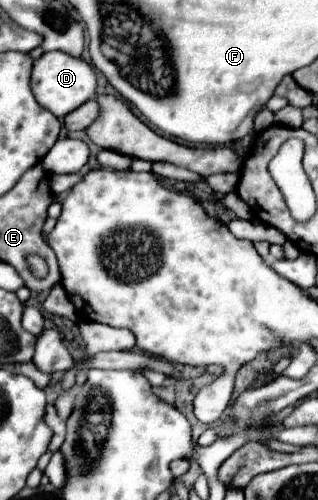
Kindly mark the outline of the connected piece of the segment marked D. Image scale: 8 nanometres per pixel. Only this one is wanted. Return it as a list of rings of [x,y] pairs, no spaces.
[[[44,52],[34,62],[30,88],[40,106],[48,108],[56,118],[64,118],[68,112],[96,96],[96,74],[82,58],[72,58],[64,52]]]

